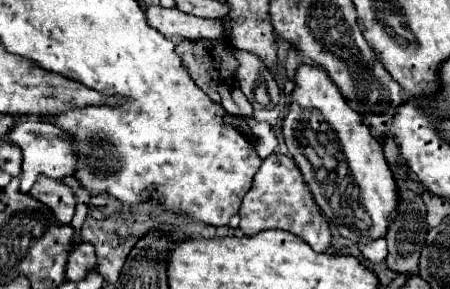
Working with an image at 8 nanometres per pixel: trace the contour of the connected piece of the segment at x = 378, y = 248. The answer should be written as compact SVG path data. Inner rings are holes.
M382 237L382 239L376 239L368 245L364 245L362 253L364 253L364 257L368 257L374 263L382 263L386 259L386 239Z

